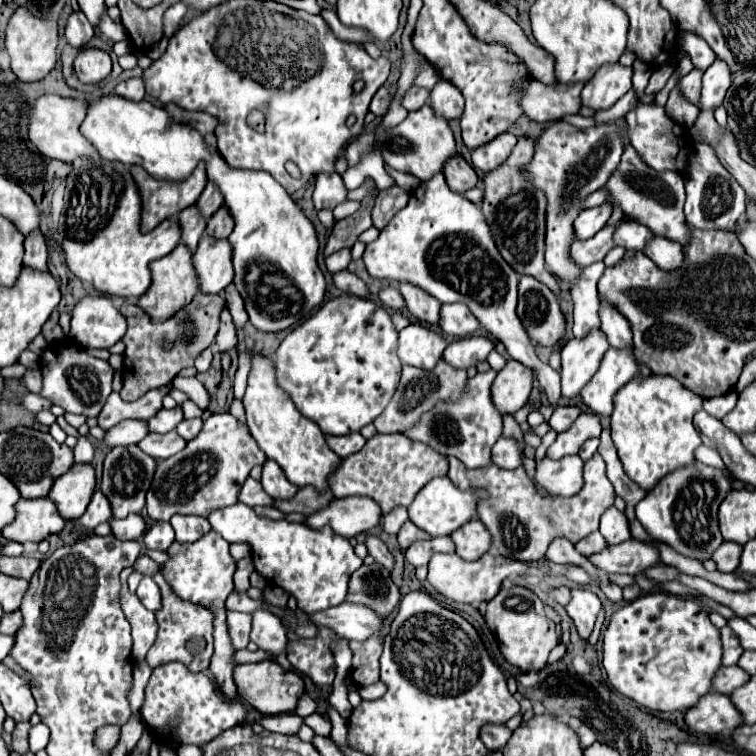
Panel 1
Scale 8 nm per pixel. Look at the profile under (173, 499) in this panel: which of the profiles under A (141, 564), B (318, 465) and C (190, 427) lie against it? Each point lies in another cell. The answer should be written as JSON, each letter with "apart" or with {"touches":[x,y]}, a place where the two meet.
{"A":"apart","B":{"touches":[256,441]},"C":{"touches":[197,434]}}

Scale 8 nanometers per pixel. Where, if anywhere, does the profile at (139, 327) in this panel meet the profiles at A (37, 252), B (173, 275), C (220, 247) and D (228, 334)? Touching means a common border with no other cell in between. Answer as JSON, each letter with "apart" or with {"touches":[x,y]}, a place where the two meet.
{"A":"apart","B":{"touches":[167,318]},"C":{"touches":[210,293]},"D":{"touches":[219,325]}}

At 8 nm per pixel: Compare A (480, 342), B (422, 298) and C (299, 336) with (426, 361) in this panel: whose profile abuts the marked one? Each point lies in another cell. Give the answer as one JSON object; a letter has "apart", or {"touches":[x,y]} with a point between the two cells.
{"A":{"touches":[445,348]},"B":{"touches":[425,324]},"C":{"touches":[397,349]}}

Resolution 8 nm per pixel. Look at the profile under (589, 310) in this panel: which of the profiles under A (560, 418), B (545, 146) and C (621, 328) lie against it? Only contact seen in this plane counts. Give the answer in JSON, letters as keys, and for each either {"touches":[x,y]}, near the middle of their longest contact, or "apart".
{"A":"apart","B":{"touches":[576,279]},"C":{"touches":[598,314]}}

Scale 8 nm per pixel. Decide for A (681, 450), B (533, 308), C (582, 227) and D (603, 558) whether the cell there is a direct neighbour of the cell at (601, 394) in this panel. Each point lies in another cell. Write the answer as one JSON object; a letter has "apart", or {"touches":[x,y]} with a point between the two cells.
{"A":{"touches":[618,390]},"B":"apart","C":"apart","D":"apart"}

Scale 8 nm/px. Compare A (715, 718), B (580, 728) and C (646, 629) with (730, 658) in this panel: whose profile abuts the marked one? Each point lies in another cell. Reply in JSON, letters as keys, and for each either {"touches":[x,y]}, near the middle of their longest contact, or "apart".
{"A":"apart","B":"apart","C":{"touches":[722,647]}}

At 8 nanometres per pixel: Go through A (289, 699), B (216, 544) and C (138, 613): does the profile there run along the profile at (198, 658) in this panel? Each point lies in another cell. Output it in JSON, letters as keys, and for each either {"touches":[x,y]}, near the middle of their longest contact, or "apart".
{"A":"apart","B":{"touches":[195,604]},"C":{"touches":[155,638]}}

